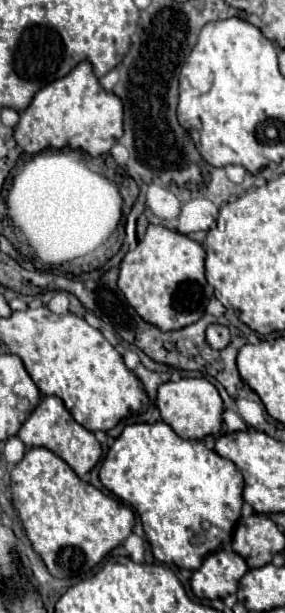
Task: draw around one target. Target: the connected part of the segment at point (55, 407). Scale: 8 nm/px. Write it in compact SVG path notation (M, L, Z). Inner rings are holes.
M42 397L40 405L22 423L18 437L22 439L22 443L26 447L46 447L46 449L54 451L58 457L62 457L74 469L74 473L78 477L88 473L102 457L102 449L100 449L100 443L96 441L94 433L84 429L82 425L78 425L74 421L74 417L66 411L62 399L58 399L58 397Z

